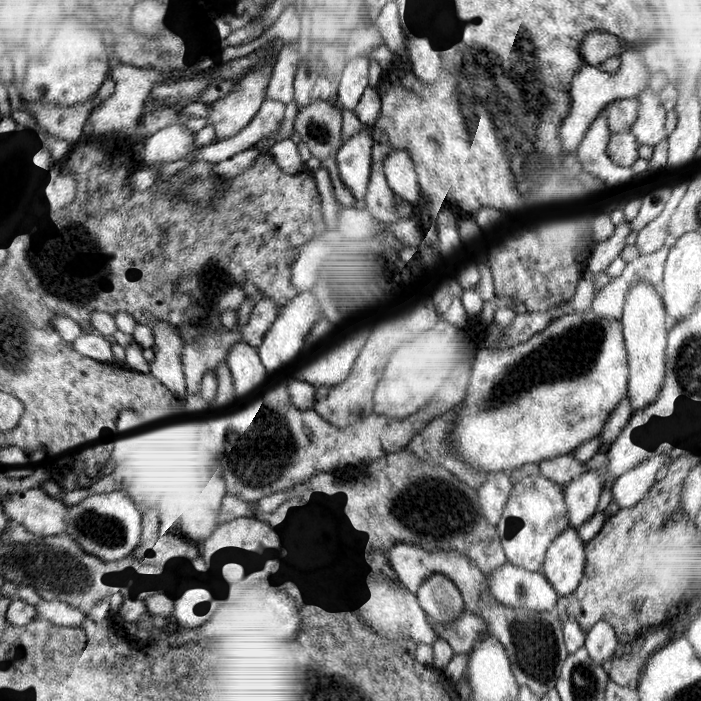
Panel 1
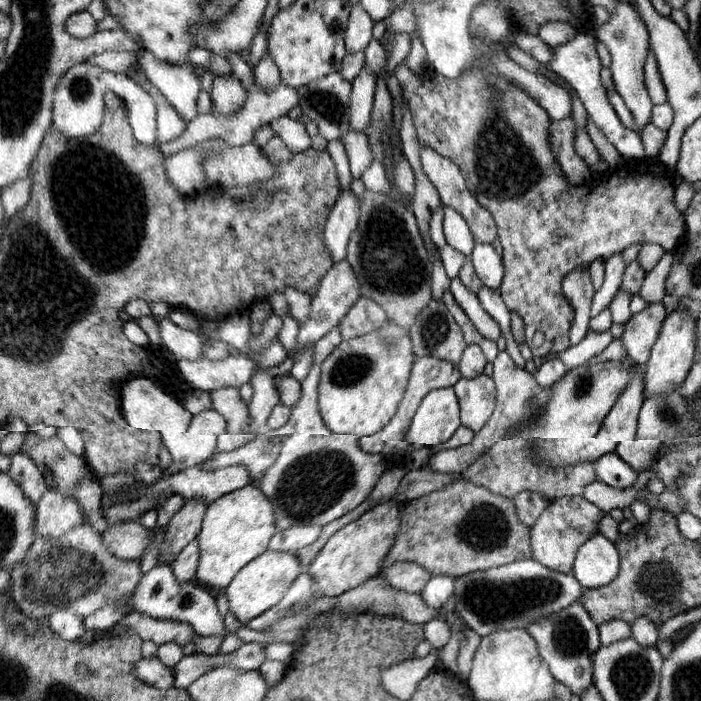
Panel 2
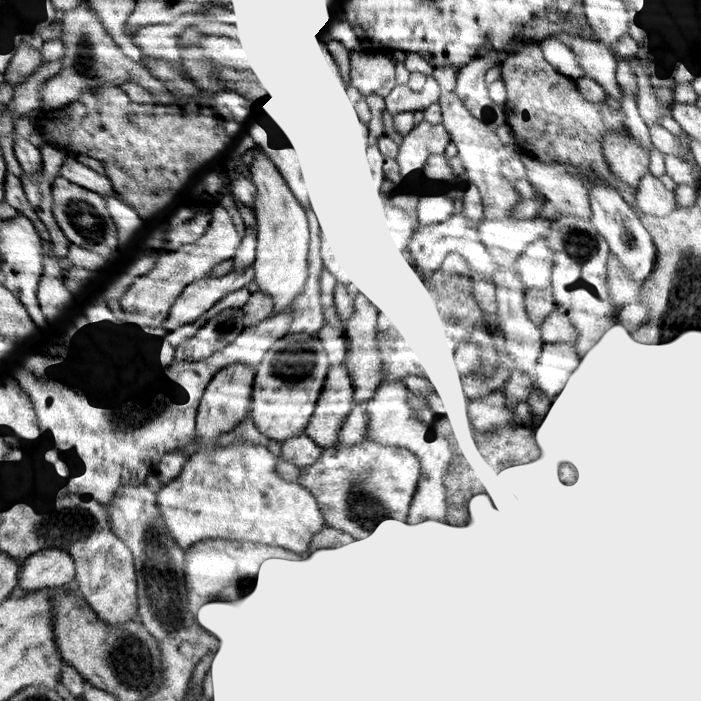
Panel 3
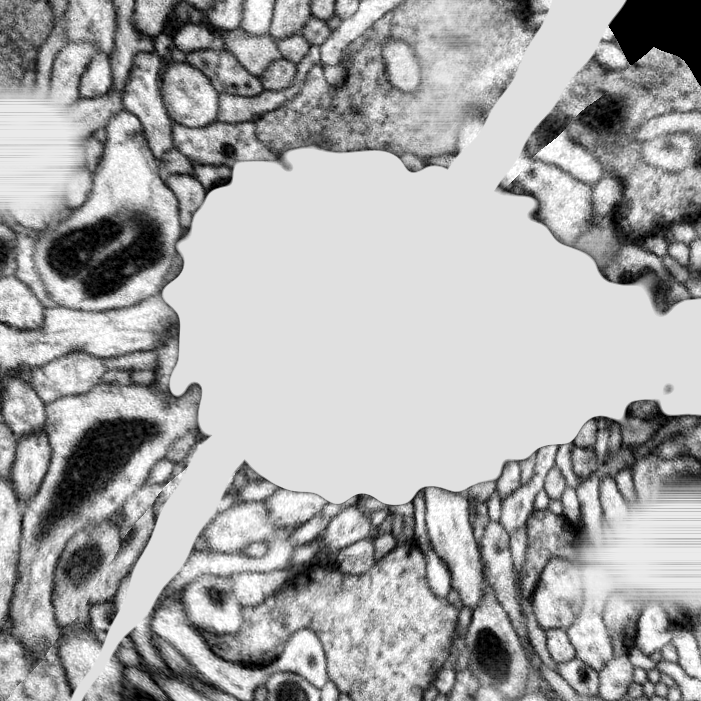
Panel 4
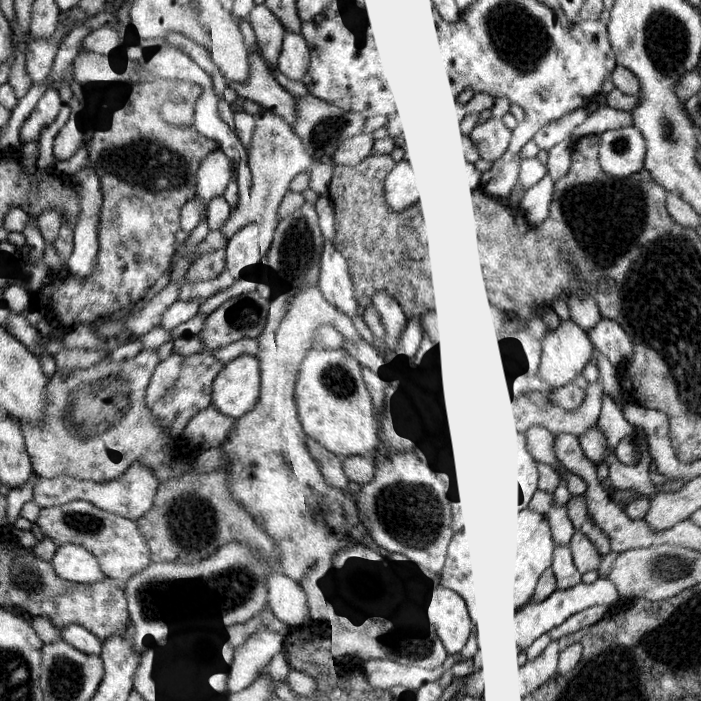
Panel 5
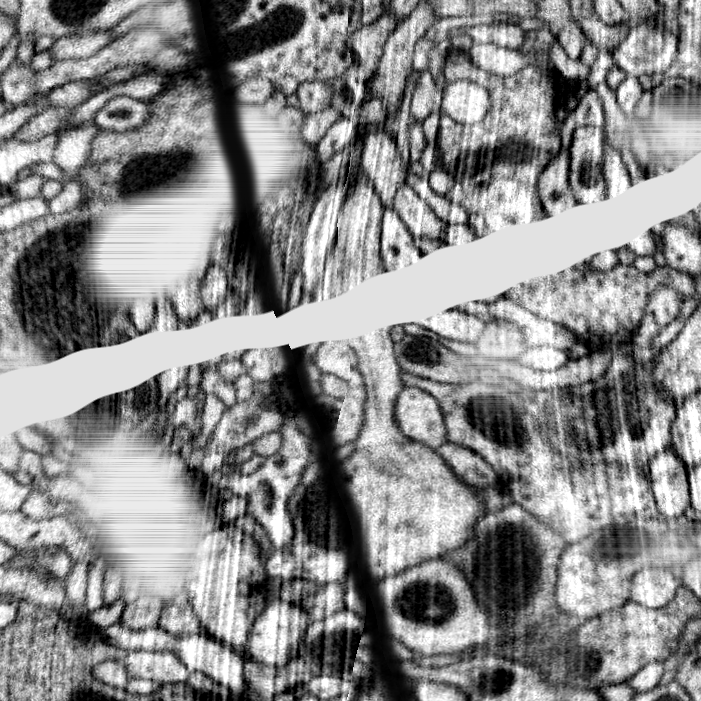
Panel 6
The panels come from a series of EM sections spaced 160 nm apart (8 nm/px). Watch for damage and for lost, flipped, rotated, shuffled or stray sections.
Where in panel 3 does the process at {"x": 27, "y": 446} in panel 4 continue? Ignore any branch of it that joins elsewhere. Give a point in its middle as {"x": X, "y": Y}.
{"x": 8, "y": 412}

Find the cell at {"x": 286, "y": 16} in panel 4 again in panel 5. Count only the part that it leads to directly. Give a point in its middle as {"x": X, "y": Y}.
{"x": 566, "y": 578}

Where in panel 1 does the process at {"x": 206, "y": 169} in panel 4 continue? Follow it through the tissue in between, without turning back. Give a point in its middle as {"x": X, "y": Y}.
{"x": 262, "y": 444}

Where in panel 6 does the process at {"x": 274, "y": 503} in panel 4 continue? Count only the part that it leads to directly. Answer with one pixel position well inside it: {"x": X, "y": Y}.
{"x": 400, "y": 257}

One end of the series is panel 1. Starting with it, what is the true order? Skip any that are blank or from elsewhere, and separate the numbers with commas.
1, 2, 5, 6, 3, 4

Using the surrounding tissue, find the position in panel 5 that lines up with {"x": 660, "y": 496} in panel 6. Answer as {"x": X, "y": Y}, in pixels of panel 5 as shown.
{"x": 20, "y": 485}

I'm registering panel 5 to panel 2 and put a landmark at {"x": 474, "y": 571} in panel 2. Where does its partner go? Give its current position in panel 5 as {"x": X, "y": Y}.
{"x": 229, "y": 567}

